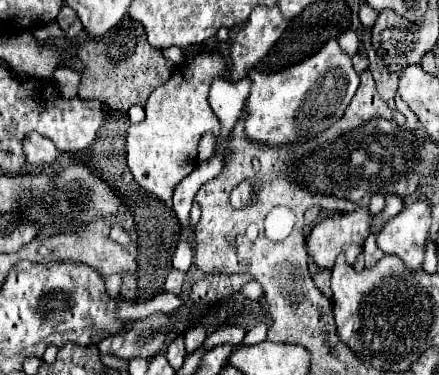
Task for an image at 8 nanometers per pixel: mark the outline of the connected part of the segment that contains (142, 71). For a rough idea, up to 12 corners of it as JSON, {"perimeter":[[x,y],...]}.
{"perimeter":[[124,19],[80,45],[78,97],[146,105],[174,69]]}

